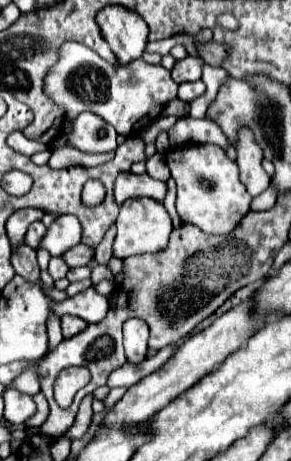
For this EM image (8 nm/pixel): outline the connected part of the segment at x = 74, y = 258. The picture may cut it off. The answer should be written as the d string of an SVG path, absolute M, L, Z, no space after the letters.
M79 244L75 250L69 250L67 254L63 254L63 260L67 262L69 268L75 268L75 266L89 266L93 256L95 256L95 250L91 246Z

